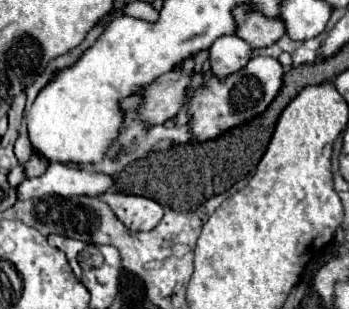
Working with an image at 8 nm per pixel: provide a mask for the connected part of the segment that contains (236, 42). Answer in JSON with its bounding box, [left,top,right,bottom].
[210,36,252,80]

